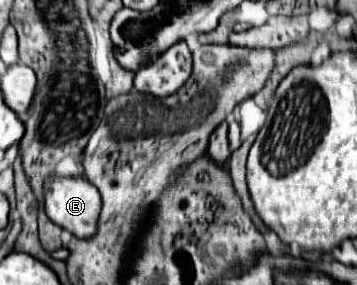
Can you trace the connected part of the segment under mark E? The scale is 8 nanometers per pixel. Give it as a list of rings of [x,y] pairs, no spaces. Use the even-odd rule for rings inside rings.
[[[50,176],[44,182],[44,210],[52,222],[70,230],[78,238],[88,238],[96,232],[96,220],[102,202],[96,186],[84,176]]]

